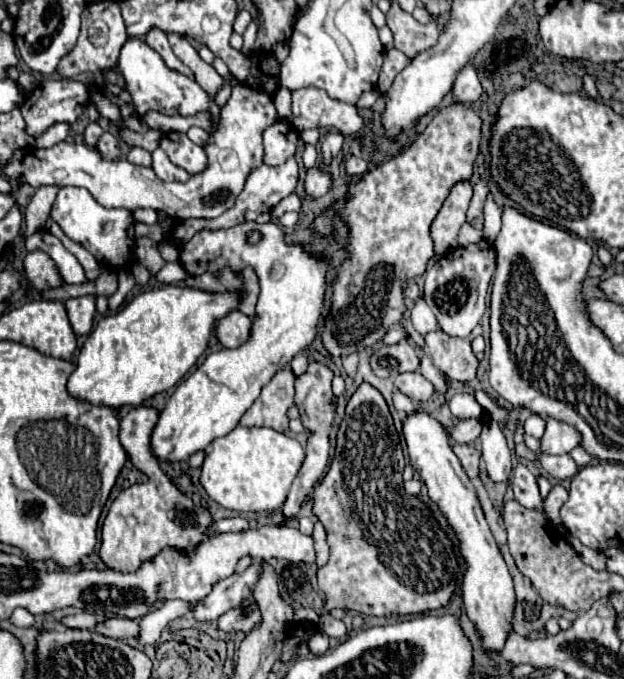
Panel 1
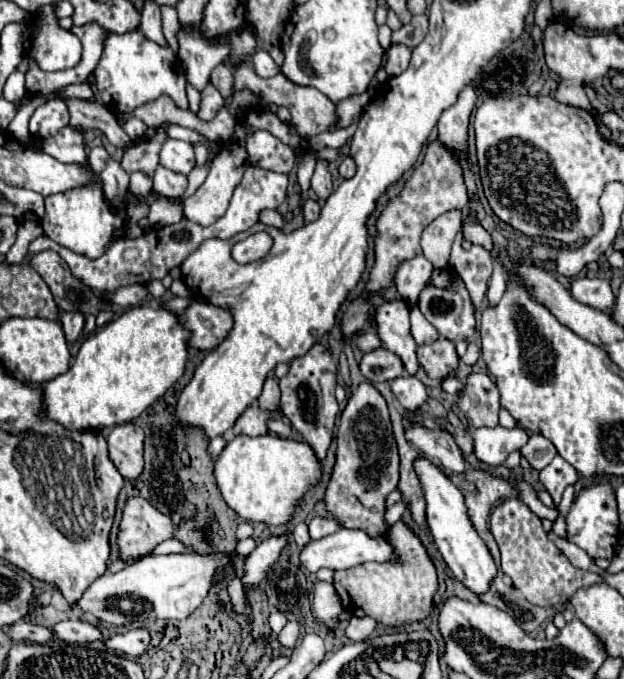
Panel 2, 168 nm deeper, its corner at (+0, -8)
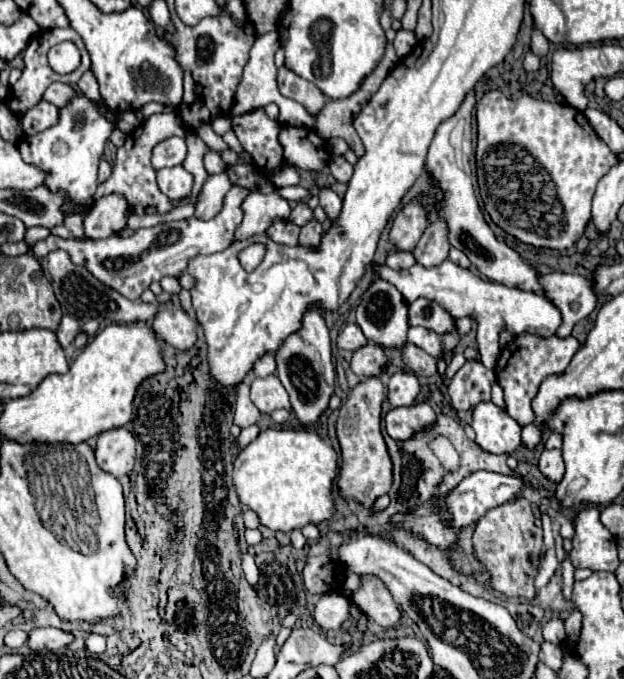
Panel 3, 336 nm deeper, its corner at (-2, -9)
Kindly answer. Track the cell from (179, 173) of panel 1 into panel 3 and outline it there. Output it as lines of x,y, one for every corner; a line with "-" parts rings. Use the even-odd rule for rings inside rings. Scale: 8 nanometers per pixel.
183,166
161,168
157,170
157,184
169,200
175,200
175,198
183,198
191,194
193,176

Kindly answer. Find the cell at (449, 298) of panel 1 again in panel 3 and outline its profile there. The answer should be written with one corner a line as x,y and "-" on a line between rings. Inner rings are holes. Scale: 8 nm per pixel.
419,298
409,304
409,324
411,326
425,326
429,330
435,330
437,334
455,332
455,320
441,308
441,304
433,304
433,300

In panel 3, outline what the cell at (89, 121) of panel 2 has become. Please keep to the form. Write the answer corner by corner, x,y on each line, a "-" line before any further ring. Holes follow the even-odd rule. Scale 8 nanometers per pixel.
51,84
45,94
43,94
43,100
55,104
57,108
61,108
61,104
69,104
69,100
73,100
73,96
79,96
79,92
69,86
69,84

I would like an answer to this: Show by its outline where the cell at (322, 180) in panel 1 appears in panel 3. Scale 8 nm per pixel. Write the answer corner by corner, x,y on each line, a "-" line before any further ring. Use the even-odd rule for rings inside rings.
313,218
313,220
309,220
309,222
301,228
299,244
303,244
303,246
311,246
311,248
313,248
313,246
319,244
321,234
323,234
323,228
321,228
321,224

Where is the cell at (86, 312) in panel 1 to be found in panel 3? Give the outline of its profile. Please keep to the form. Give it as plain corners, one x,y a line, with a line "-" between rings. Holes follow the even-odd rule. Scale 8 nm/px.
69,314
63,316
63,320
61,320
59,328
57,328
59,344
61,344
63,348
71,346
71,344
73,344
73,338
79,334
79,330
81,330
81,326
79,326
79,322
77,322
73,316
69,316

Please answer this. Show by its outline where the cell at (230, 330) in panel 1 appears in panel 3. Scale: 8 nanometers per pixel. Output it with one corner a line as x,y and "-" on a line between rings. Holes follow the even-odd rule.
167,306
161,312
157,312
153,330
159,338
163,338
163,342
171,344
173,348
191,350
197,344
201,326
191,312
183,308

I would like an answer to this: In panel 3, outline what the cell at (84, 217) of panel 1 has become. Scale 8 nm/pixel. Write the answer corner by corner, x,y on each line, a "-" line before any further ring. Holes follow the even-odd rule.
77,96
61,108
61,118
55,126
33,136
23,136
19,140
23,160
49,172
45,182
47,188
51,192
65,192
65,204
61,204
65,218
51,230
53,236
61,236
65,240
87,240
83,220
95,202
95,192
99,186
97,166
111,130
113,124
103,118
103,110
93,106
85,96

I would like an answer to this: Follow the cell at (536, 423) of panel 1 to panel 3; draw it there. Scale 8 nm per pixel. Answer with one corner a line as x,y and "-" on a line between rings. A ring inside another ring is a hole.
481,402
473,408
475,442
493,454
511,454
521,448
521,426
497,408
493,402

